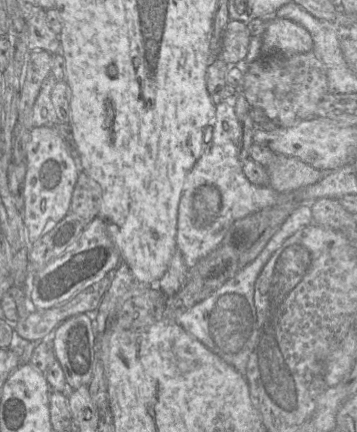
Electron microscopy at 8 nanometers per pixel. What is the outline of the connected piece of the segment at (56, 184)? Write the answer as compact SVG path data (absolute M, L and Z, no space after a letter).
M51 125L31 129L26 150L25 202L22 210L31 243L53 229L71 211L72 195L81 170L81 161L76 162L73 159L62 138Z

